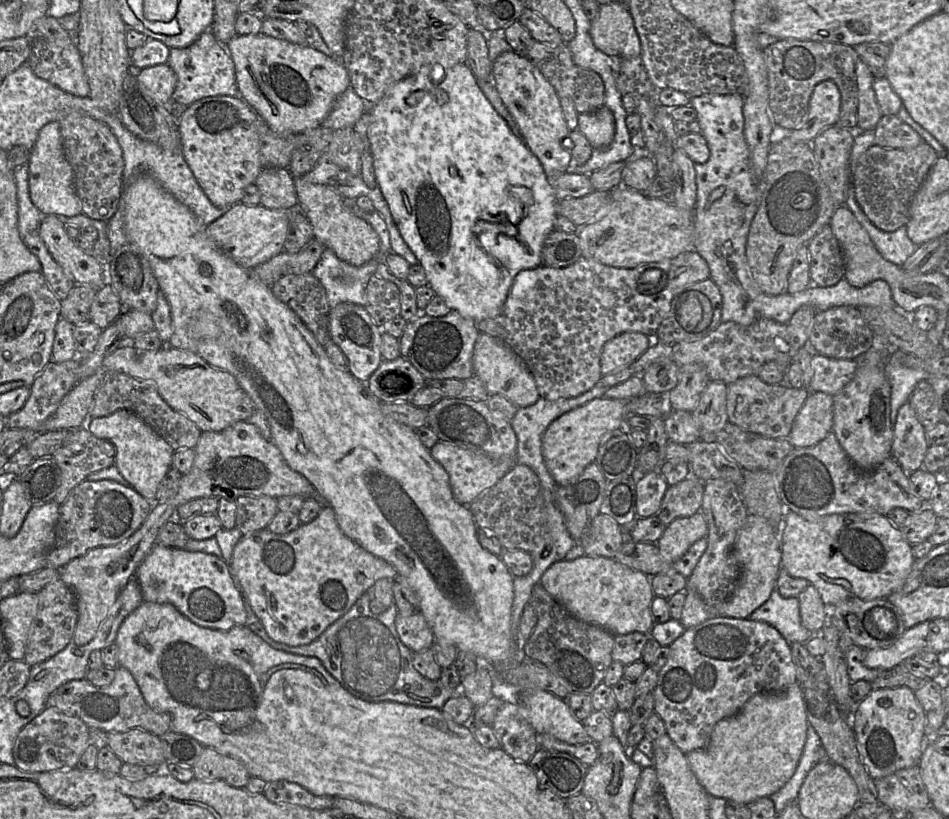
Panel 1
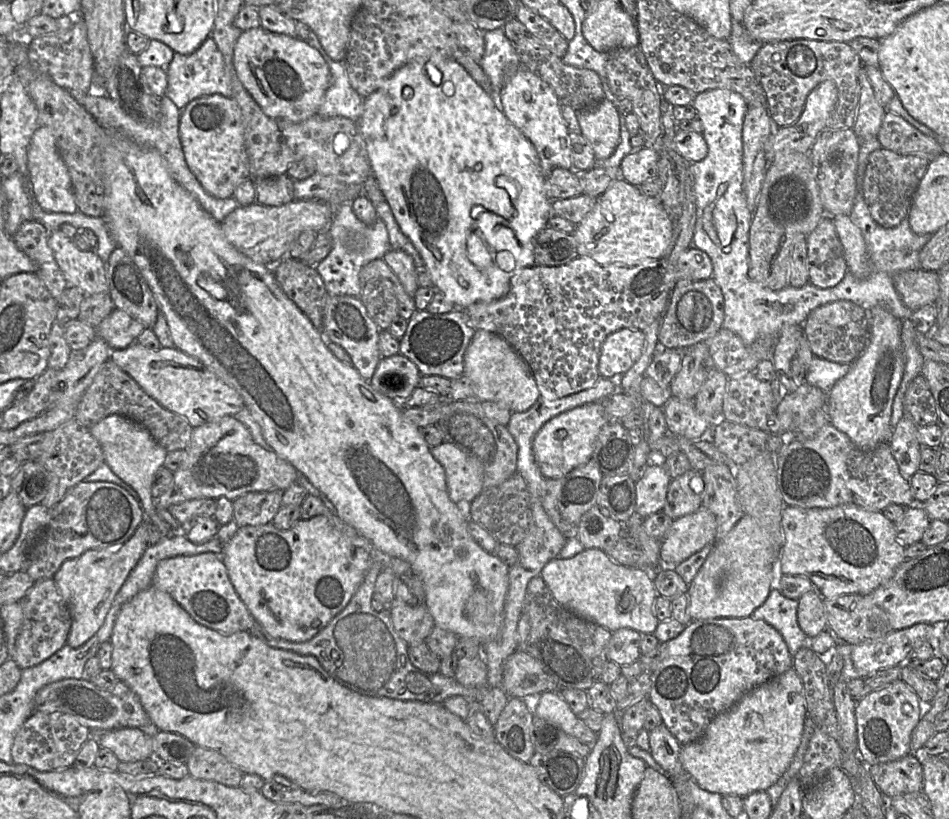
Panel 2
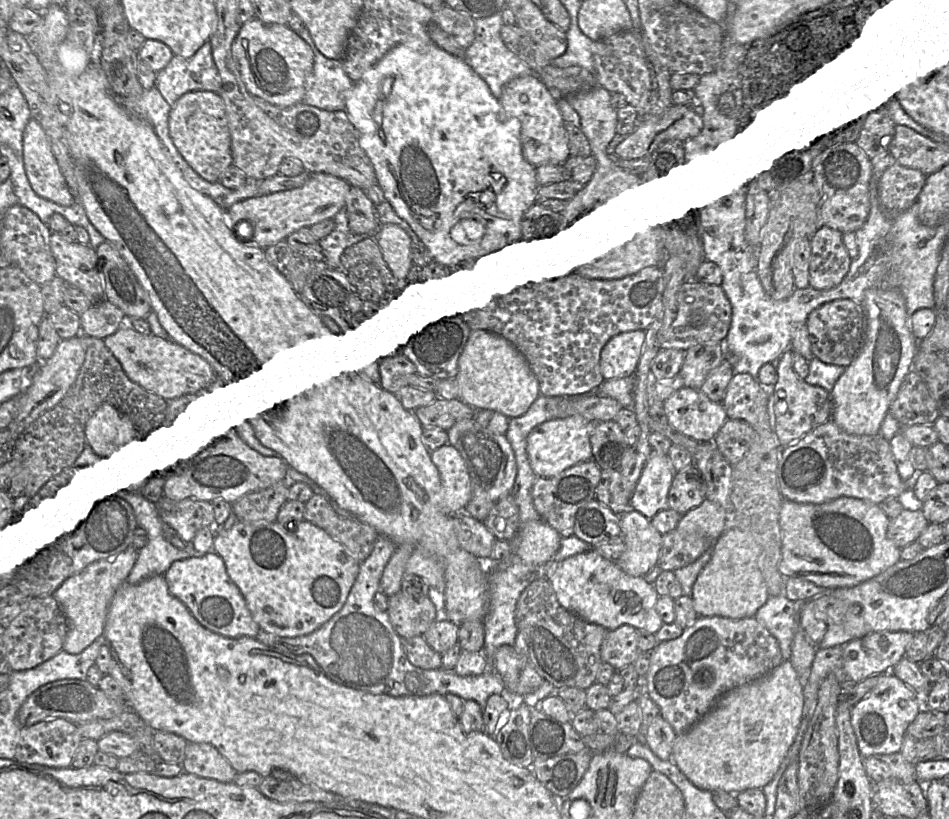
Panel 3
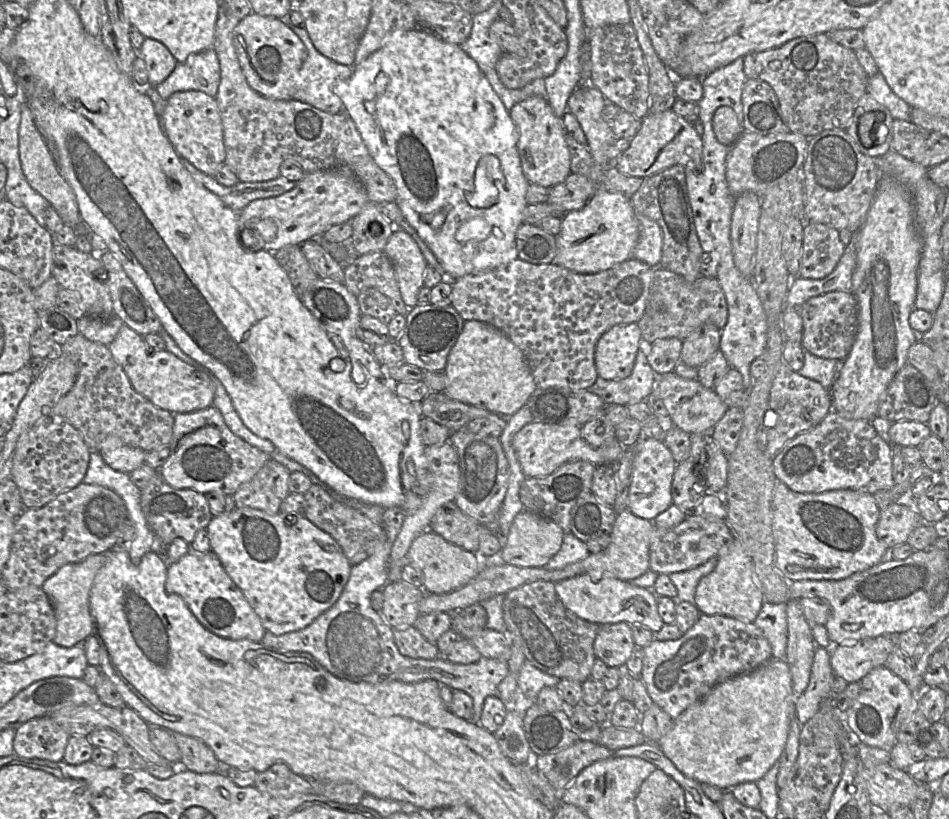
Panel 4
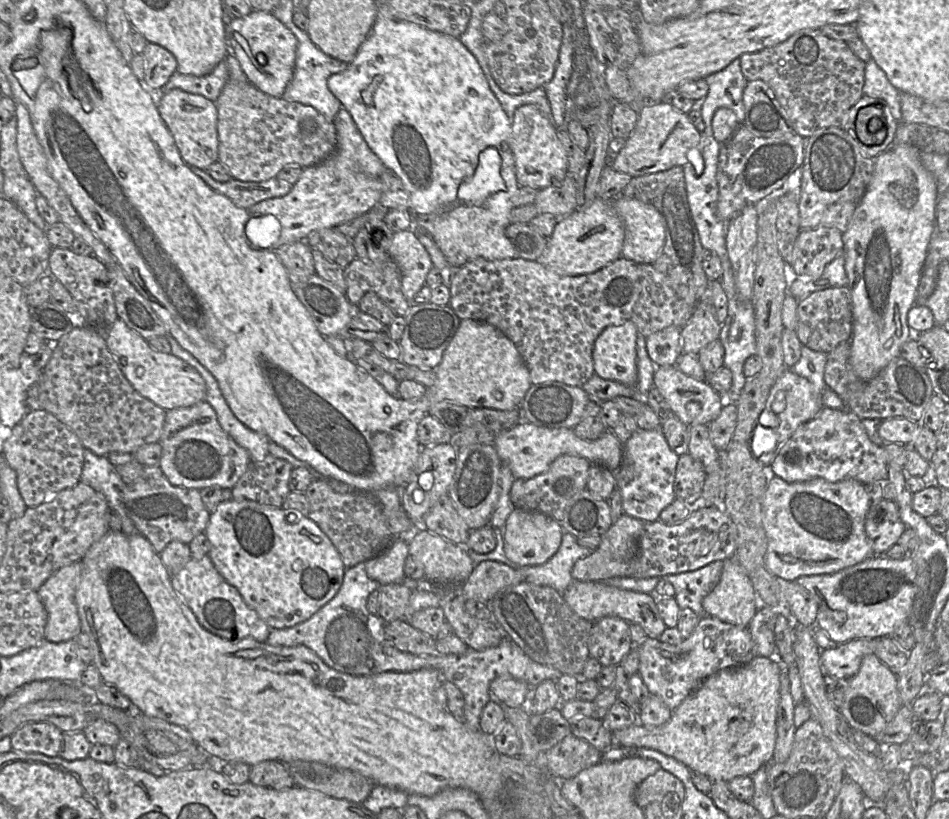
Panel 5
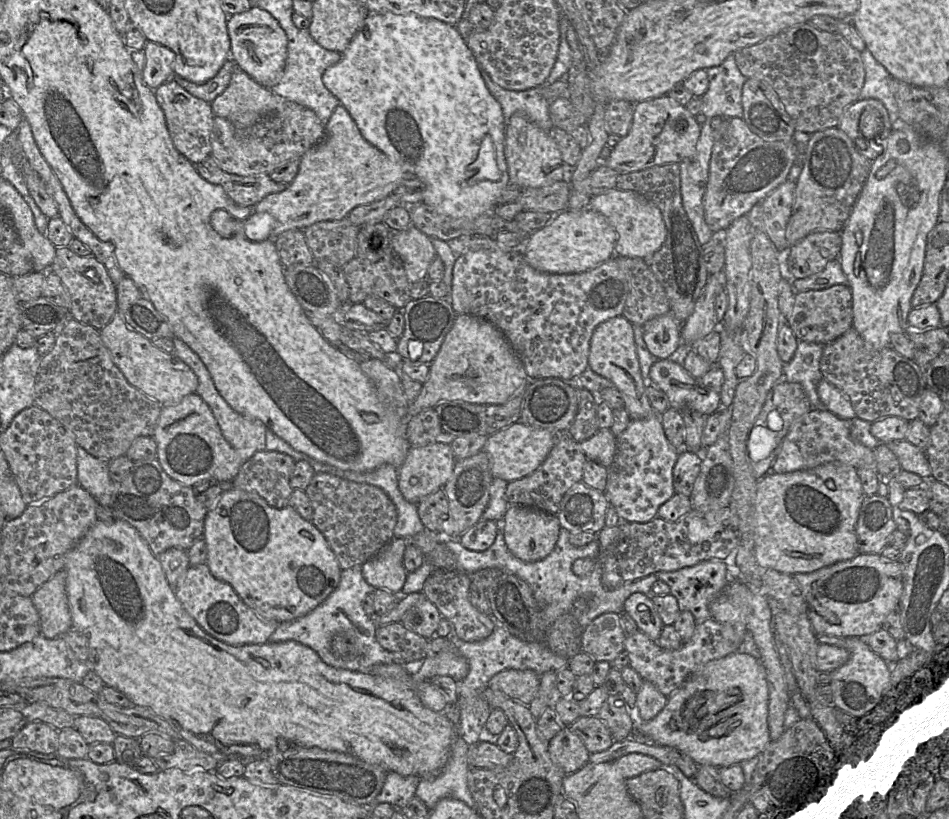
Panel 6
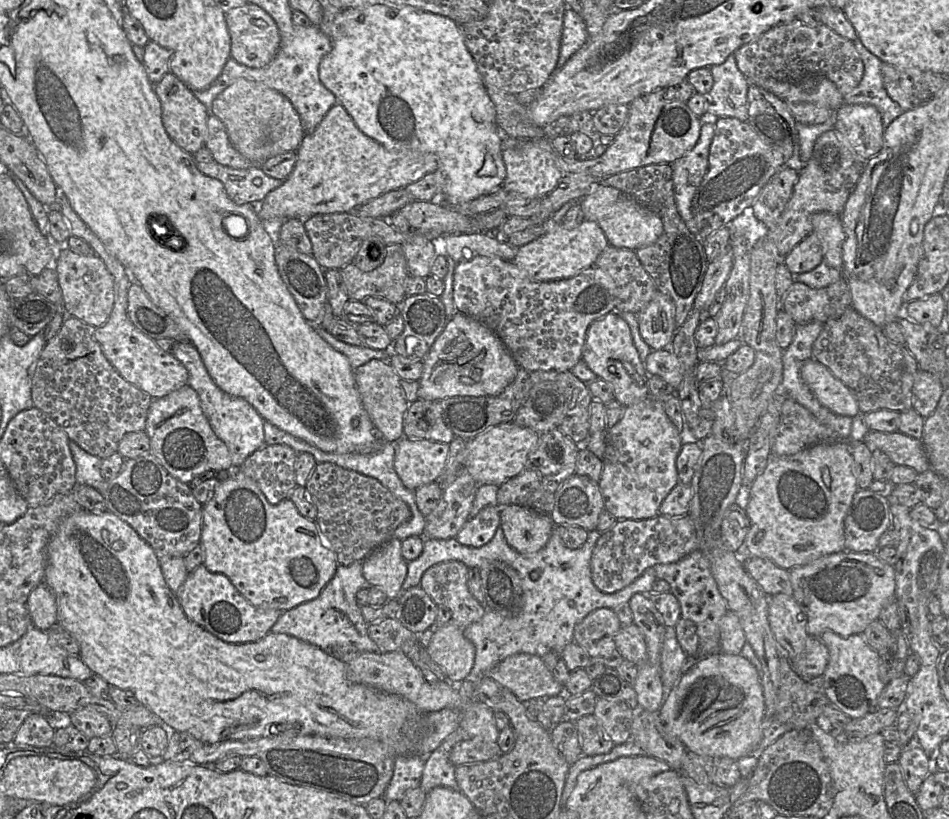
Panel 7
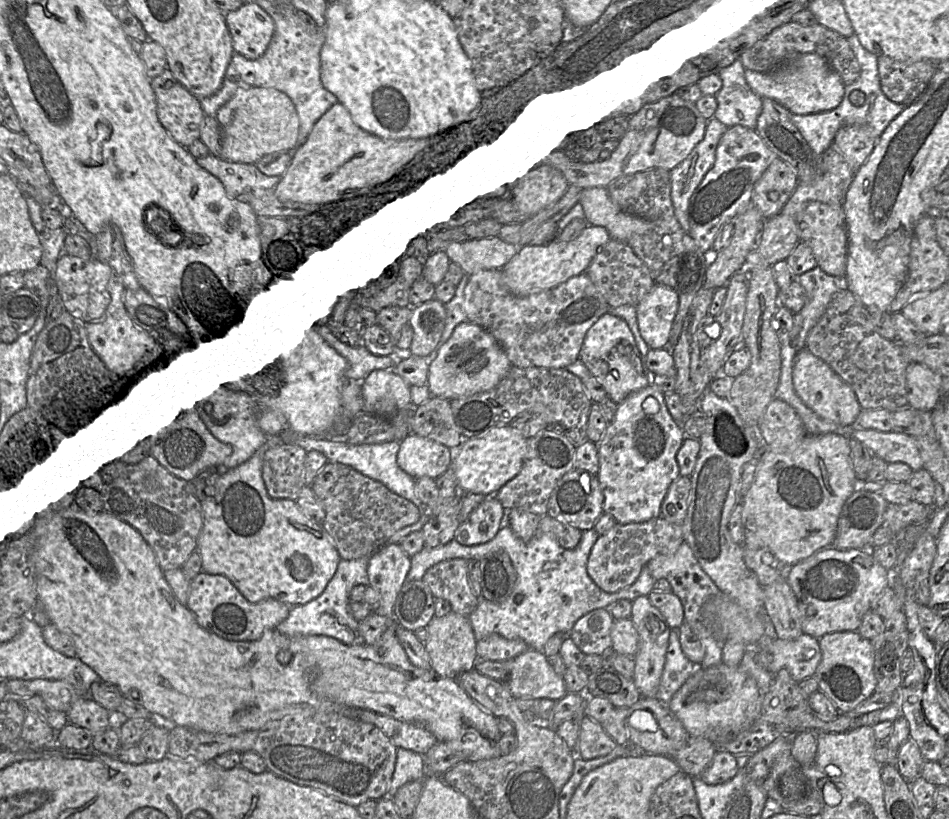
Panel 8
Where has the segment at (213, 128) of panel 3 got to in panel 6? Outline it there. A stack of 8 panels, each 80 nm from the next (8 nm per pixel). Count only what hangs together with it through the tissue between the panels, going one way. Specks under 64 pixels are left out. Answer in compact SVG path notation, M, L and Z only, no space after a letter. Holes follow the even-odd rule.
M174 78L160 85L154 92L164 113L174 147L192 164L201 165L201 162L211 155L211 135L215 117L211 103L191 95Z

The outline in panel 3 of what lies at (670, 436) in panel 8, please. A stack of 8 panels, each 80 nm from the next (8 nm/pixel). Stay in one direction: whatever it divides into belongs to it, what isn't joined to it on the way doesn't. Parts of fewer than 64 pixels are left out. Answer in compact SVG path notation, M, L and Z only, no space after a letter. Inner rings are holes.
M652 452L630 498L630 508L648 519L669 509L668 494L674 474L668 455Z

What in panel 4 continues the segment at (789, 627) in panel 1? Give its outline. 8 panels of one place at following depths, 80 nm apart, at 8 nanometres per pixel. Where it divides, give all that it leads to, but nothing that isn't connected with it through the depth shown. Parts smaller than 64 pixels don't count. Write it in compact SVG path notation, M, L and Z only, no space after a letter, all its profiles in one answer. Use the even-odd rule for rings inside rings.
M764 602L753 622L764 634L772 649L773 659L785 659L788 642L786 603Z

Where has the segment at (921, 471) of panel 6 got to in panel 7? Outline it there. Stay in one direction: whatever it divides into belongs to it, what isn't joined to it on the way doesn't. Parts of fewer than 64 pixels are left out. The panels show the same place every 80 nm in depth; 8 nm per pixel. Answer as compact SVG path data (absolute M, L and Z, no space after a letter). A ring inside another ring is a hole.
M869 431L863 442L872 452L884 452L895 465L910 467L918 474L931 469L923 443L903 433Z

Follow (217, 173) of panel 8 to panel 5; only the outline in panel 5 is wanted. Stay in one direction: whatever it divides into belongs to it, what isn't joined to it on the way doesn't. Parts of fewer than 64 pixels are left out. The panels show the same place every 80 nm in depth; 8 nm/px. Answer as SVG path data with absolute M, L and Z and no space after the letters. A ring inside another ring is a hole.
M191 166L190 168L209 187L228 197L235 206L243 209L249 209L254 204L266 199L282 197L293 186L286 180L277 177L261 182L243 182L234 178L231 178L227 182L218 182L207 171L195 166Z

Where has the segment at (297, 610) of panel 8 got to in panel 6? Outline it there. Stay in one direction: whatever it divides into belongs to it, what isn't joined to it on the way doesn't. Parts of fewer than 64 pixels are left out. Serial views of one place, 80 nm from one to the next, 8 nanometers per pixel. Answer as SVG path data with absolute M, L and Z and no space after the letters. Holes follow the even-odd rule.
M361 565L341 570L335 590L308 614L279 623L269 642L296 641L313 649L329 666L362 673L371 673L373 667L379 664L401 662L394 653L378 643L375 637L377 626L363 609L364 597L370 592L374 593L374 590L364 579Z

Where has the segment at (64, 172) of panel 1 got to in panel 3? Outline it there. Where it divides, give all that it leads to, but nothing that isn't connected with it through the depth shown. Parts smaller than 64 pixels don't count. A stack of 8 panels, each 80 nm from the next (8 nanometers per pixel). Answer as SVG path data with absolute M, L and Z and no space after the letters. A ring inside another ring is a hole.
M32 117L23 132L23 160L28 181L38 196L66 207L76 202L45 131Z

